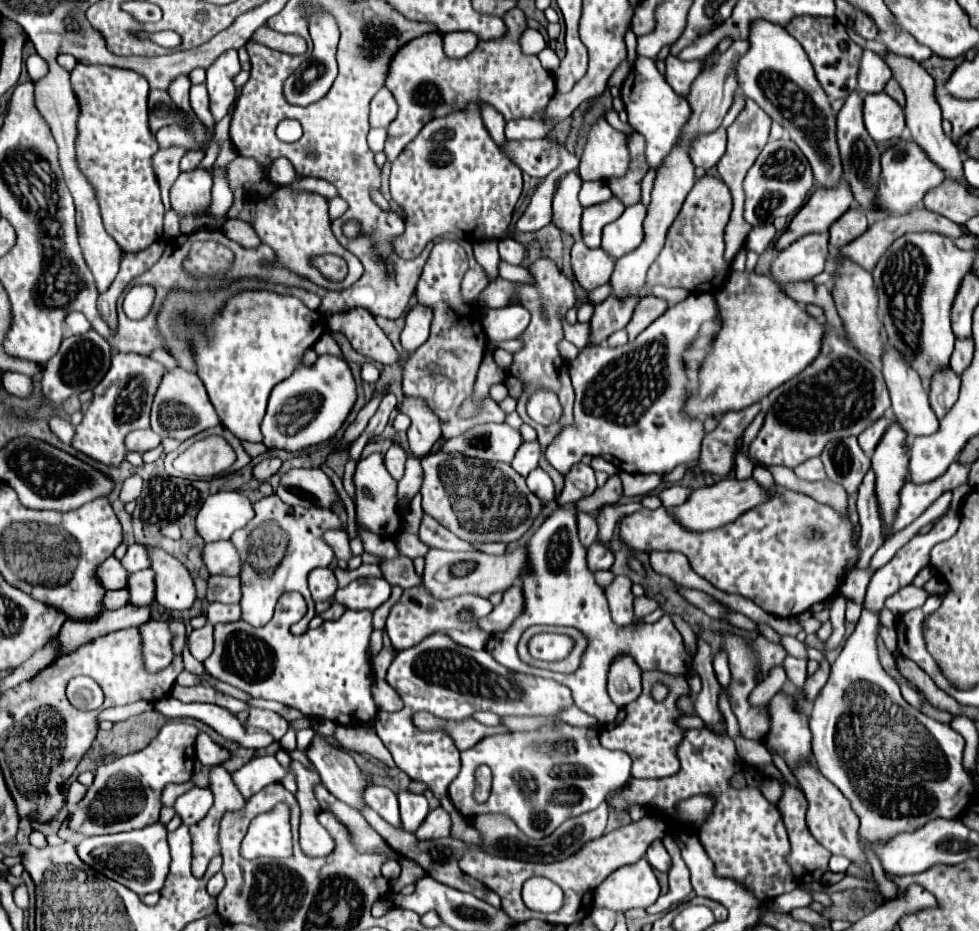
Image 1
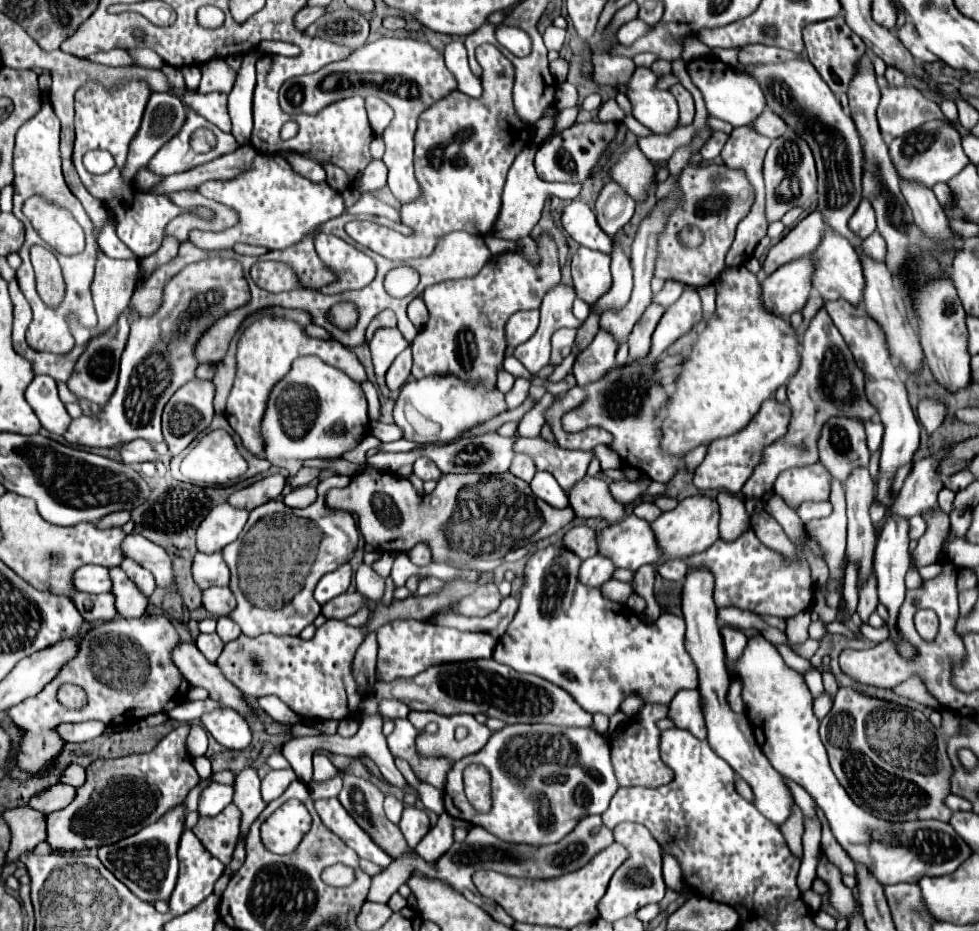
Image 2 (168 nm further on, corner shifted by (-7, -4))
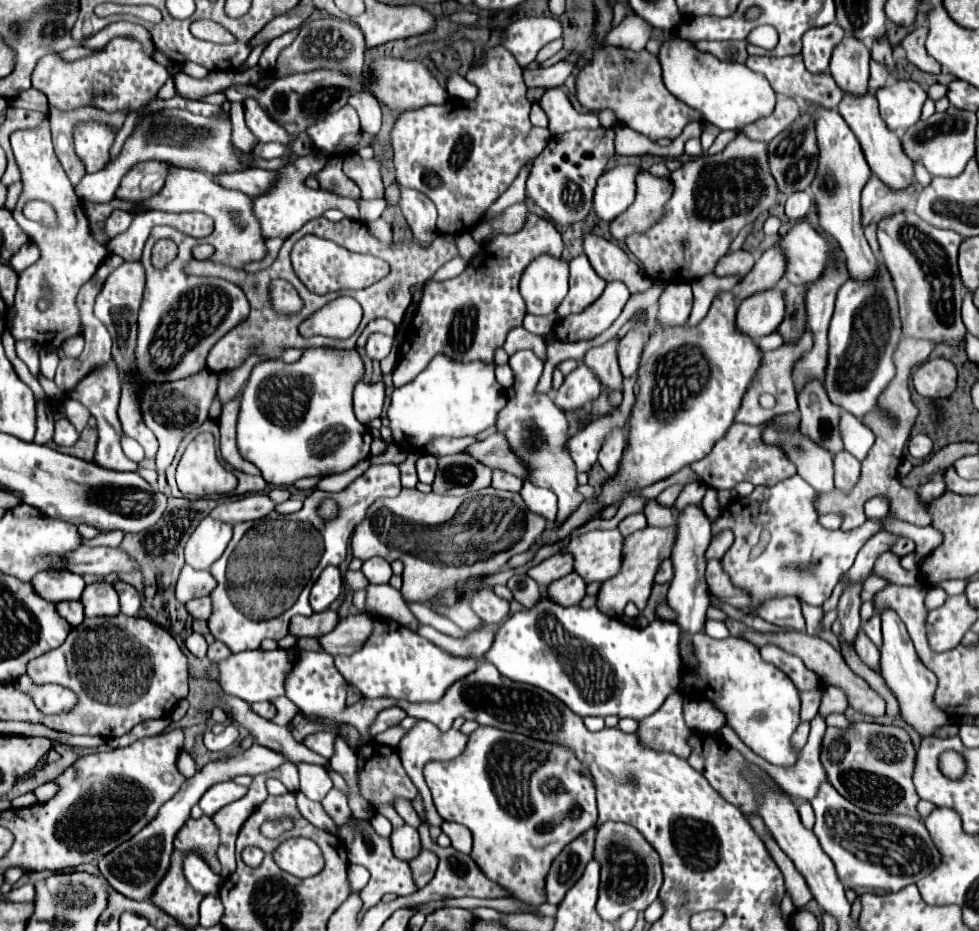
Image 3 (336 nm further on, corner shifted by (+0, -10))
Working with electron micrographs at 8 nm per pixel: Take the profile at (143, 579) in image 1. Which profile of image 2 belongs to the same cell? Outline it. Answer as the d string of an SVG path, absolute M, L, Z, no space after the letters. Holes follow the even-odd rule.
M111 569L109 577L113 581L113 597L117 605L117 613L121 617L141 617L147 609L147 599L137 591L137 587L125 577L121 569Z

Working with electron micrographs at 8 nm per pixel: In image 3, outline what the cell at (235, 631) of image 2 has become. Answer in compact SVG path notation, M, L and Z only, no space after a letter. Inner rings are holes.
M214 641L212 645L208 645L208 659L212 661L212 663L218 663L218 659L226 659L226 655L230 655L232 651L224 645L224 643L220 643L220 641Z

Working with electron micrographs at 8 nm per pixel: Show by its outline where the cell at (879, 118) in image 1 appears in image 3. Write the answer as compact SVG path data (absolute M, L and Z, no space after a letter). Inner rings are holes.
M896 81L876 91L878 111L890 131L902 131L920 121L924 91L914 81Z

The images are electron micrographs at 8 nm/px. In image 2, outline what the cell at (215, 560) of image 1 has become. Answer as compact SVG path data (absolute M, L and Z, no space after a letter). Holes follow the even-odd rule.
M197 553L193 559L191 575L199 589L229 585L229 567L225 565L221 553Z

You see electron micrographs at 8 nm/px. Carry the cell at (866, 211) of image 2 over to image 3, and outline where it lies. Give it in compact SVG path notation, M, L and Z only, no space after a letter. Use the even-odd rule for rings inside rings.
M870 177L870 181L862 189L862 227L876 223L886 211L902 211L908 205L912 205L912 199L916 195L894 195L892 191L886 191L878 179Z

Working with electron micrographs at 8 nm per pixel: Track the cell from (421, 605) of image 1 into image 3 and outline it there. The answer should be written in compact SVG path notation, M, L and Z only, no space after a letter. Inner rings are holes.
M480 589L474 595L470 595L470 607L484 623L500 623L508 617L510 611L508 601L494 595L492 589L484 589L484 591Z

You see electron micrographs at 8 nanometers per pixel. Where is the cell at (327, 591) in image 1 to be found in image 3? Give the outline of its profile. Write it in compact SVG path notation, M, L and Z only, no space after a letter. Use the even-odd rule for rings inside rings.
M326 567L310 593L310 605L314 611L328 609L342 593L342 573L338 567Z

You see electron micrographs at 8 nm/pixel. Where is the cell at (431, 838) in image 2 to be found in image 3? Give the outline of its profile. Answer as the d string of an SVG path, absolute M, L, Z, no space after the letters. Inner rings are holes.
M422 849L420 855L410 861L410 867L414 871L414 881L418 881L418 887L424 887L434 877L434 871L438 867L438 857L434 851Z

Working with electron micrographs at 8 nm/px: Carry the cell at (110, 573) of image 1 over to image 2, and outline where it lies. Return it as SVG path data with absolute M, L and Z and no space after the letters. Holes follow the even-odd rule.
M83 565L73 573L73 587L83 593L109 593L109 569L99 565Z

